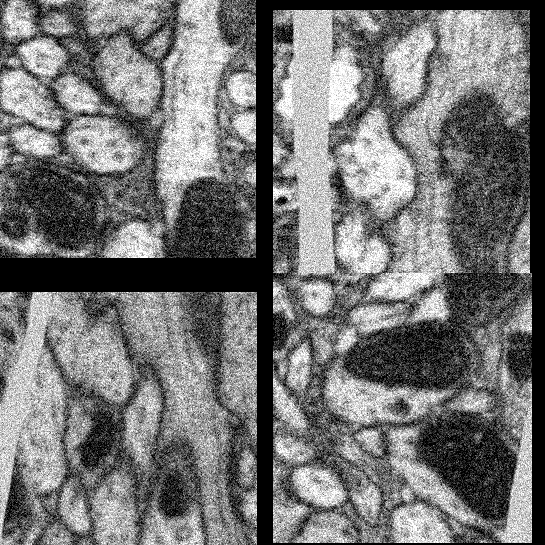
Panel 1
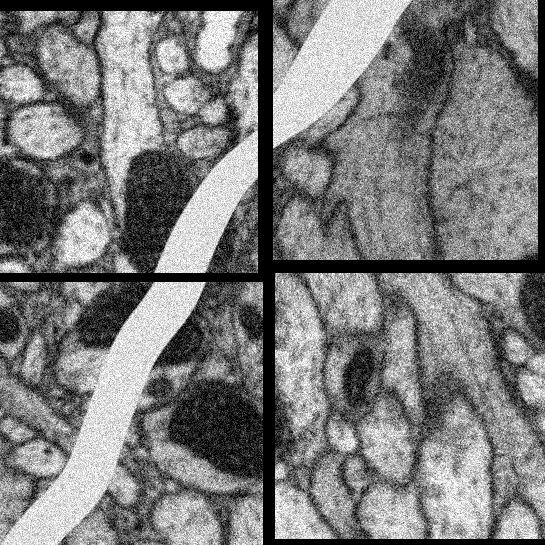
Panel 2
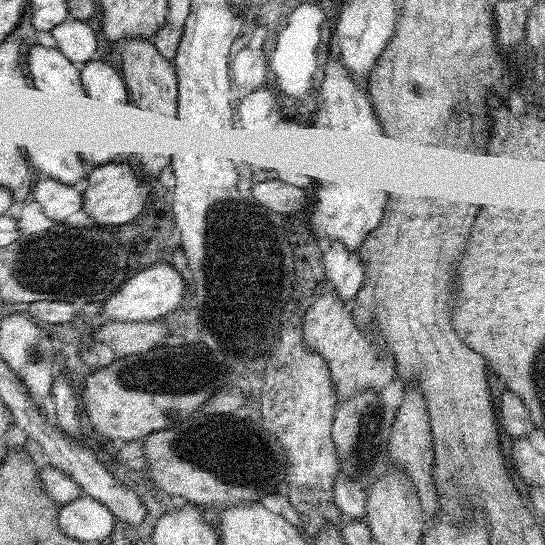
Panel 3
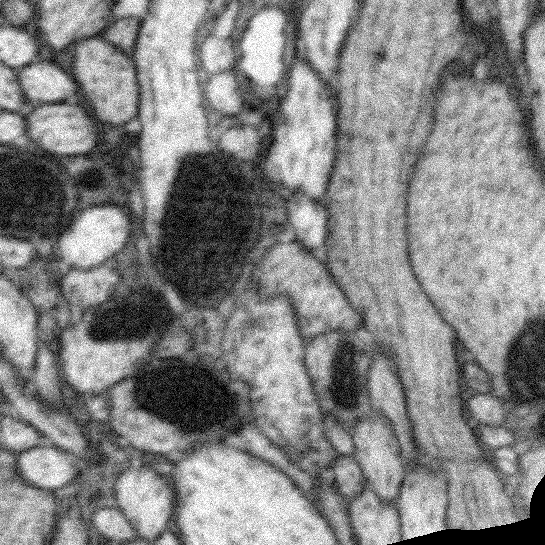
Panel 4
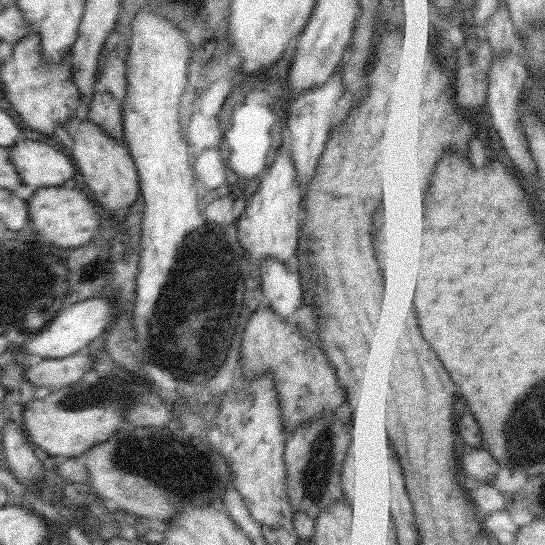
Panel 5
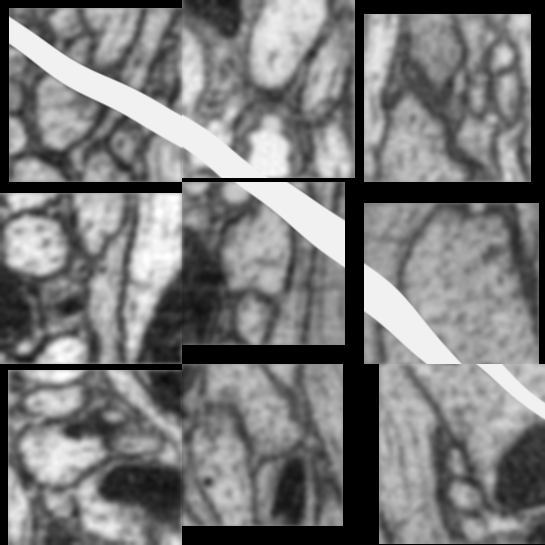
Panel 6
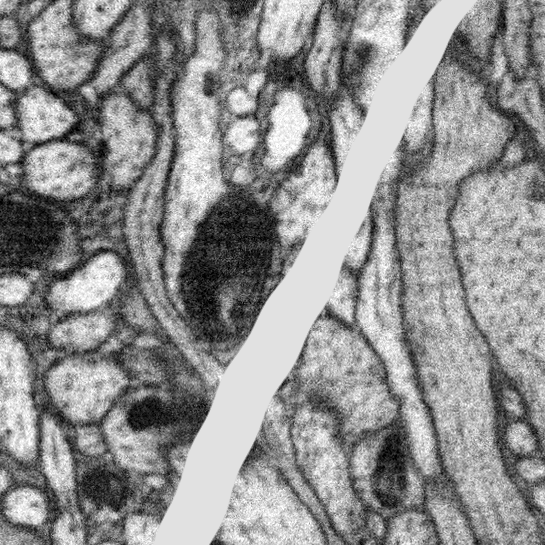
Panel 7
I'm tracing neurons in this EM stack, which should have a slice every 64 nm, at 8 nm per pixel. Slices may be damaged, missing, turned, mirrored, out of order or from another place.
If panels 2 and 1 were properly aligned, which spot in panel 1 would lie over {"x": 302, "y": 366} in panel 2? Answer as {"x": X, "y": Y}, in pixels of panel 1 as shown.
{"x": 41, "y": 436}

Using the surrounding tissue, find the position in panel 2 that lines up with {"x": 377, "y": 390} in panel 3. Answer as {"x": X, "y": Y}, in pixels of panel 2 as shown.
{"x": 367, "y": 340}

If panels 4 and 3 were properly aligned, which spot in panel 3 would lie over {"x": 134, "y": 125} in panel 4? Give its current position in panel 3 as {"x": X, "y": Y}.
{"x": 167, "y": 181}

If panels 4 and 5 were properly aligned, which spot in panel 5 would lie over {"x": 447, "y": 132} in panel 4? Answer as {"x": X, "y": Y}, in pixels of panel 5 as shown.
{"x": 459, "y": 206}

